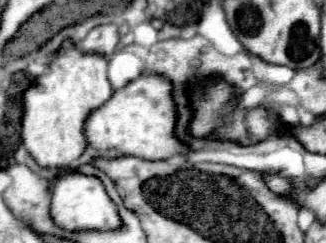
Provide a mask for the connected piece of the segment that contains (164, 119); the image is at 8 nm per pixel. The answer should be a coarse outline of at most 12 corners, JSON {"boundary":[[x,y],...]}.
{"boundary":[[153,73],[117,89],[85,123],[101,153],[159,161],[175,139],[171,83]]}

